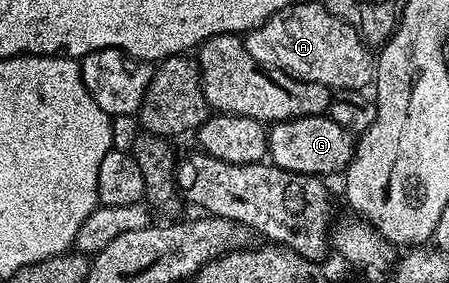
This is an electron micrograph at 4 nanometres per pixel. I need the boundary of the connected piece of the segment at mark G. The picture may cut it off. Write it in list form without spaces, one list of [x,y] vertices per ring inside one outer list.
[[[327,114],[306,116],[296,120],[280,120],[270,125],[267,134],[267,156],[270,163],[281,170],[309,174],[320,178],[330,177],[330,172],[342,173],[355,155],[356,141]]]

